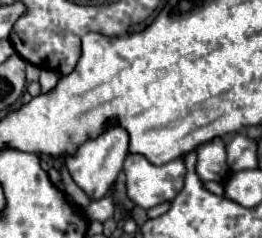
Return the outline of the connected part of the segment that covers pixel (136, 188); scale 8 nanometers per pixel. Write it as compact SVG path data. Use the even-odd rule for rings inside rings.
M129 153L125 157L123 171L127 175L129 199L143 209L173 201L185 181L185 161L181 157L169 161L167 165L153 165L149 159Z

